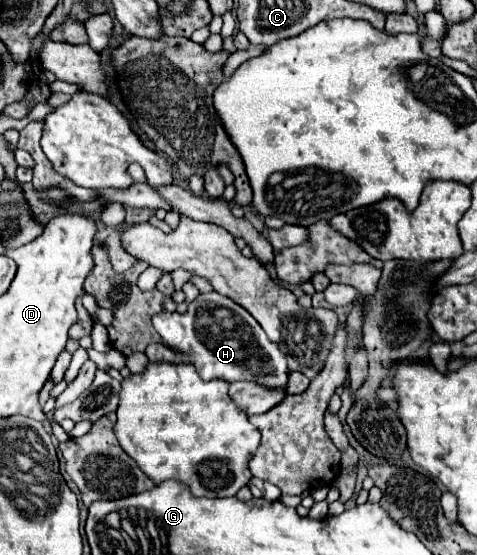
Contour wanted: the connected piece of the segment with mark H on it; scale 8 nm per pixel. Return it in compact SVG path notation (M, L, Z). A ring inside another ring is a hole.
M218 293L196 297L185 313L158 313L152 317L152 325L164 341L164 347L154 345L156 359L160 361L190 363L204 379L220 377L228 383L256 381L284 387L288 381L288 363L278 345L266 337L264 329L244 307ZM172 349L178 349L180 353Z

